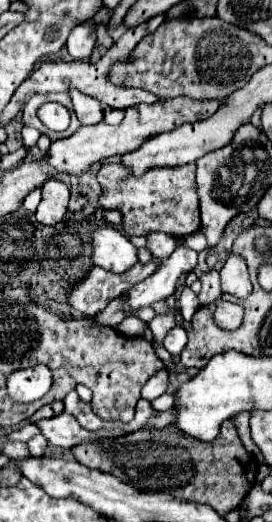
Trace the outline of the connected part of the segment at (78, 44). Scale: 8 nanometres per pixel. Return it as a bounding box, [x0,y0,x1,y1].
[65,26,95,60]

